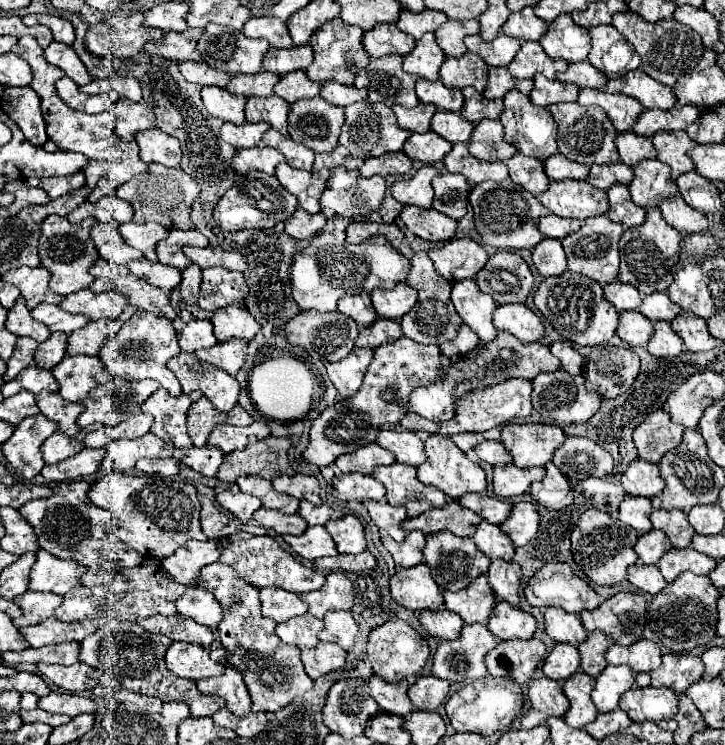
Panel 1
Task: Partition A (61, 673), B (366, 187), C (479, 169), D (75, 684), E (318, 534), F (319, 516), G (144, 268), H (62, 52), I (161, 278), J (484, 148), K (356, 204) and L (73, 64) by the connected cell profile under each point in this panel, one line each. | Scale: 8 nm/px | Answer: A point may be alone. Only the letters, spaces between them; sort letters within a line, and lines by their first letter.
A D
B K
C
E
F
G I
H L
J

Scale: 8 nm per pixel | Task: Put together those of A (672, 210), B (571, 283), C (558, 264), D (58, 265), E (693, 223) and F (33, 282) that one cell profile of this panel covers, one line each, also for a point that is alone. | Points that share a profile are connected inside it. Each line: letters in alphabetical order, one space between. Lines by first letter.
A E
B
C
D
F

